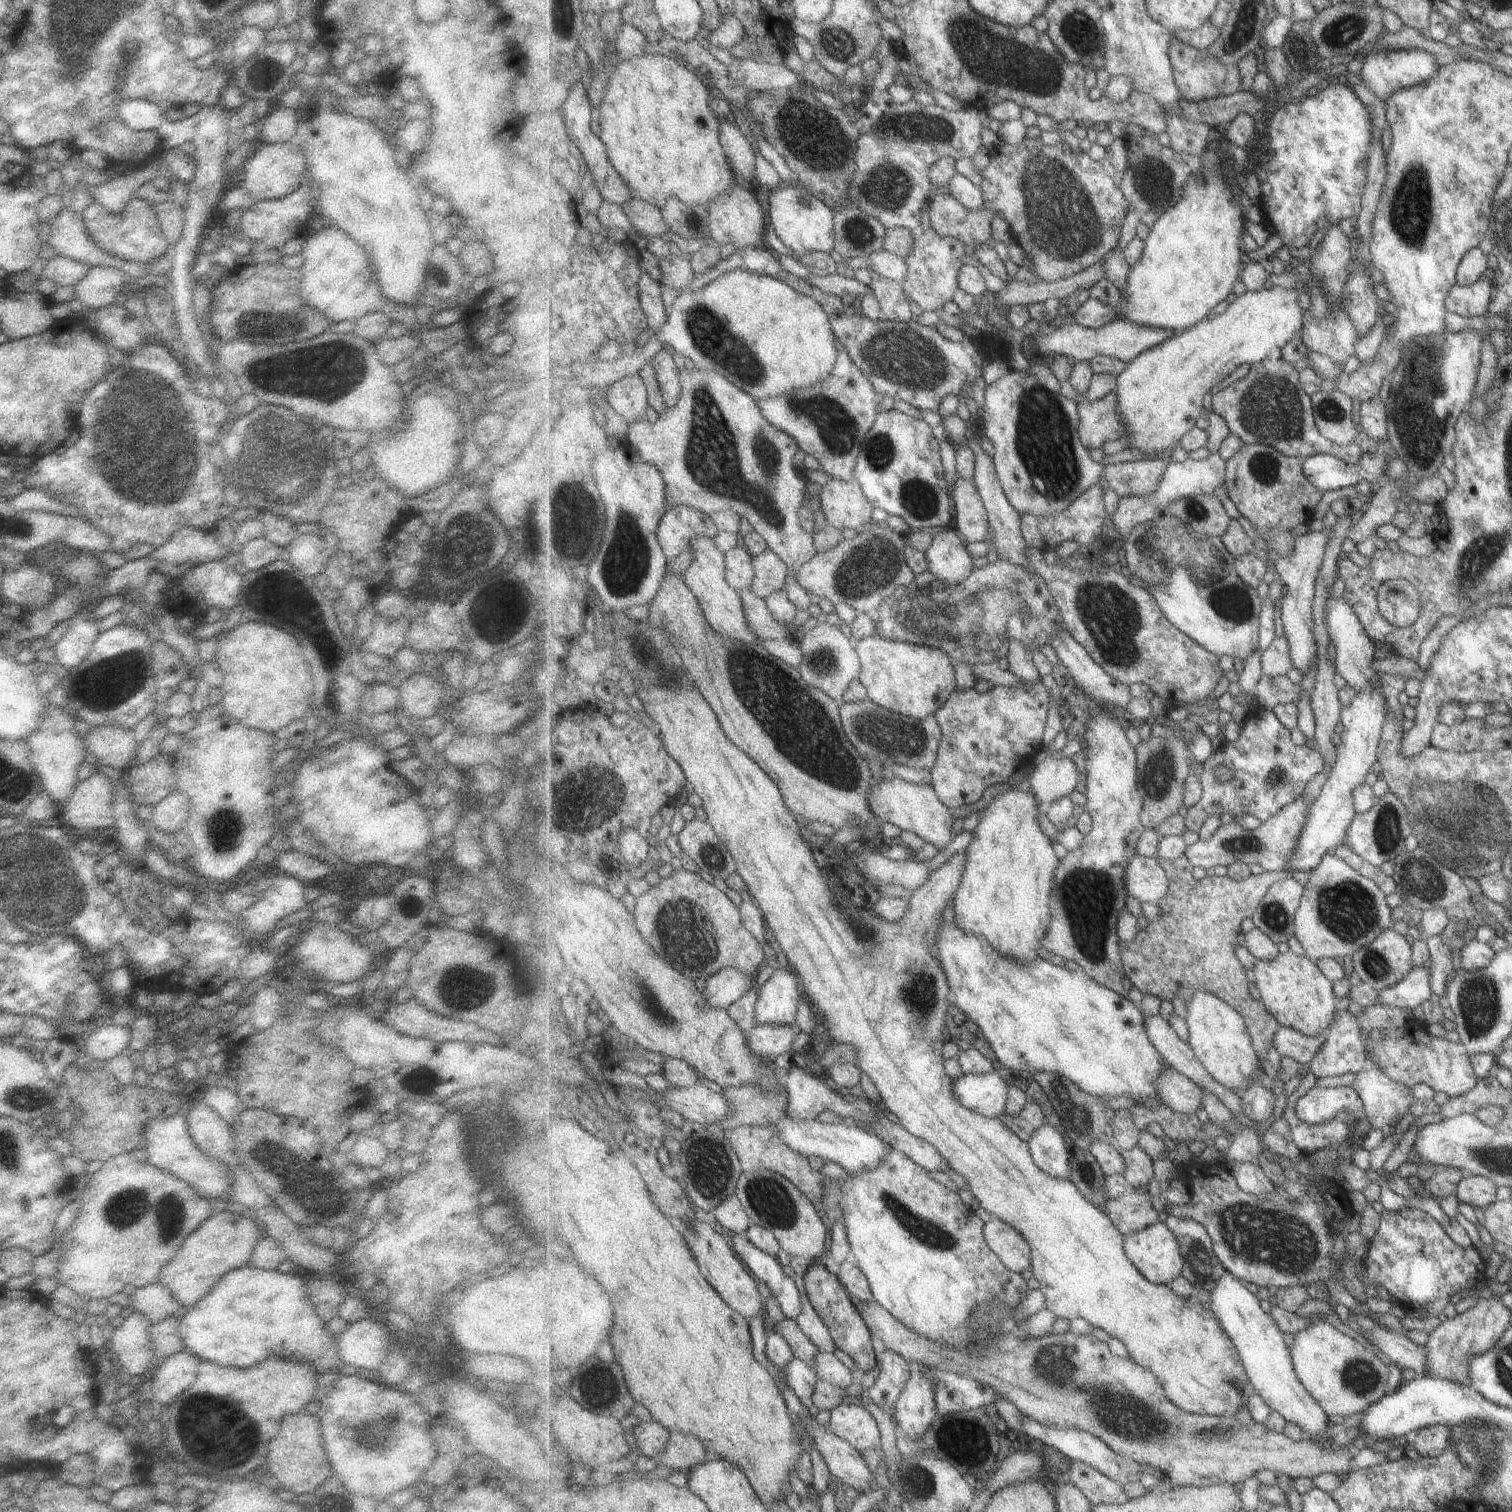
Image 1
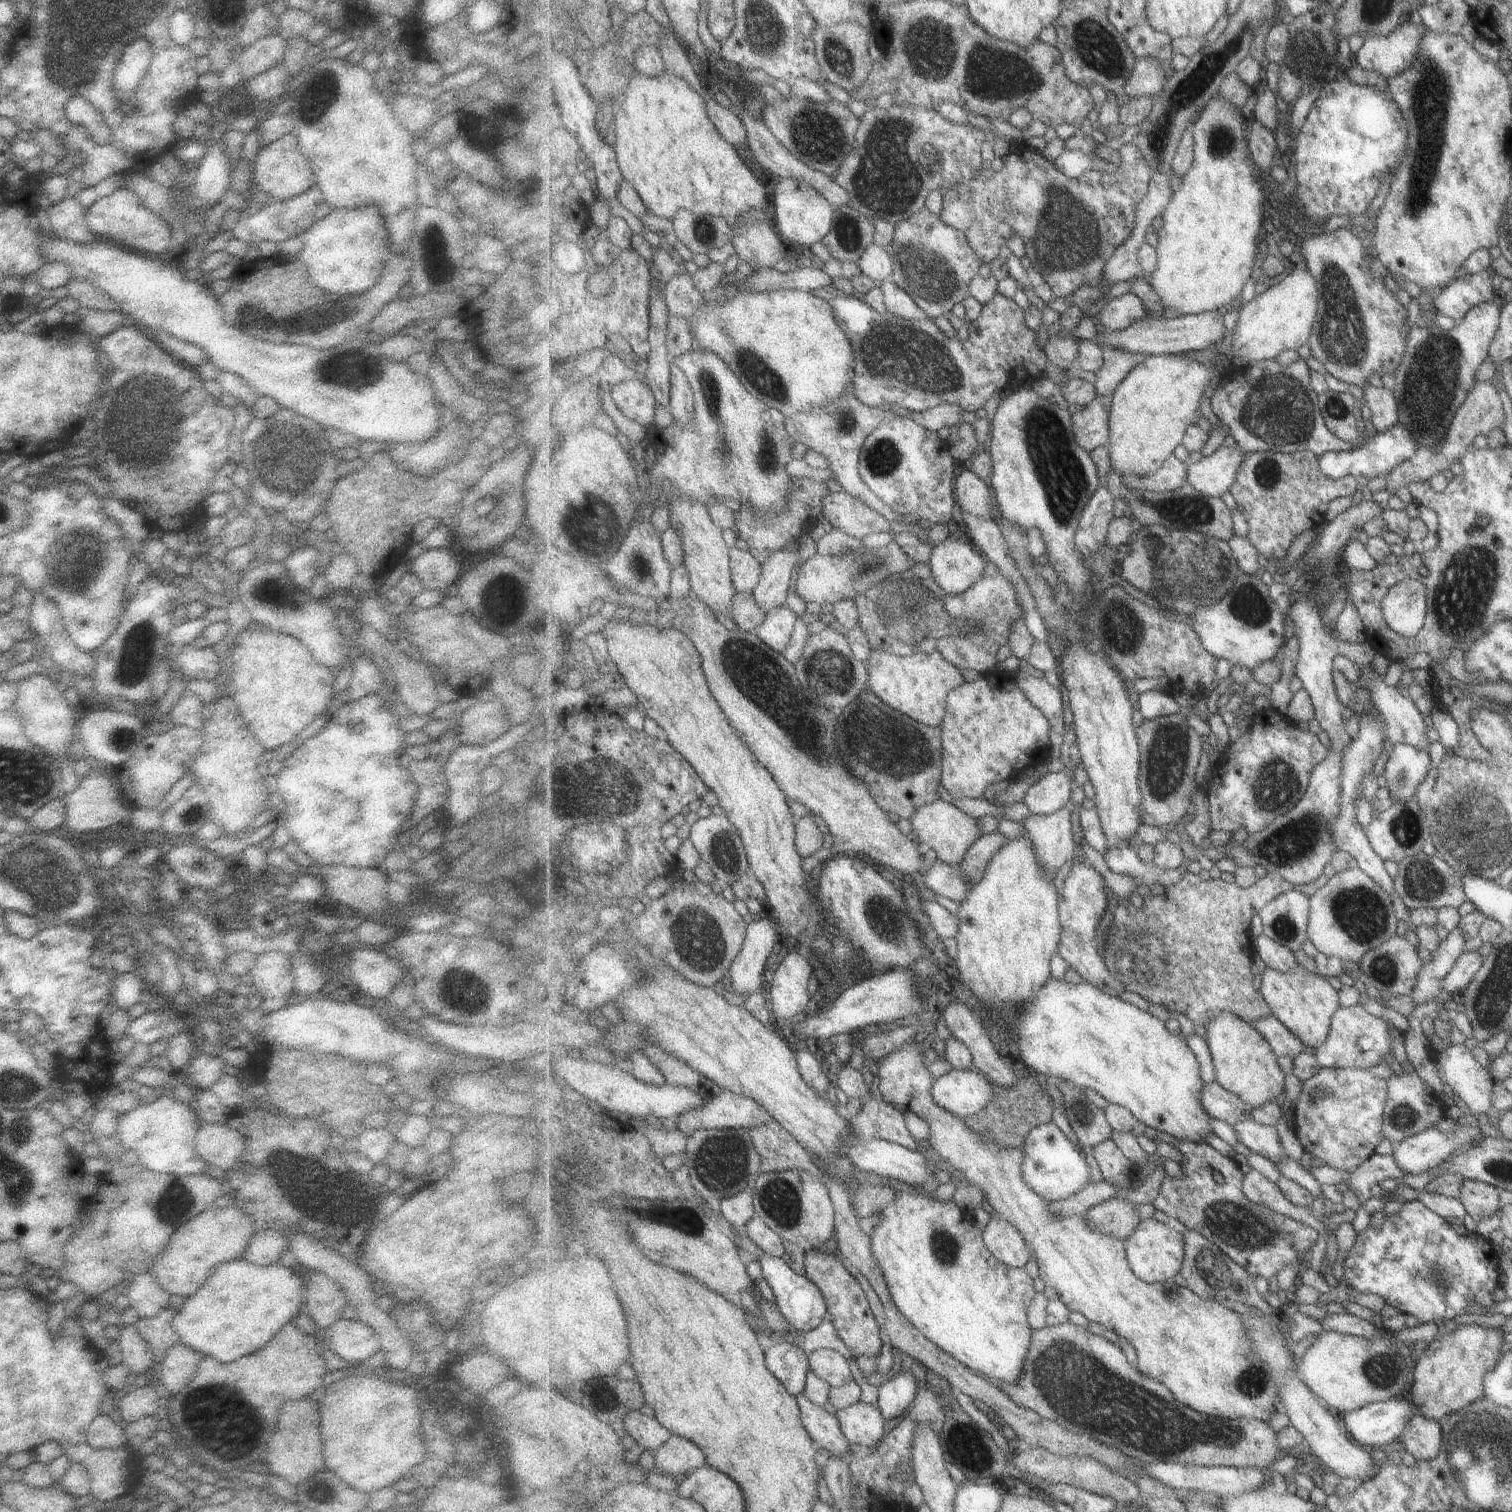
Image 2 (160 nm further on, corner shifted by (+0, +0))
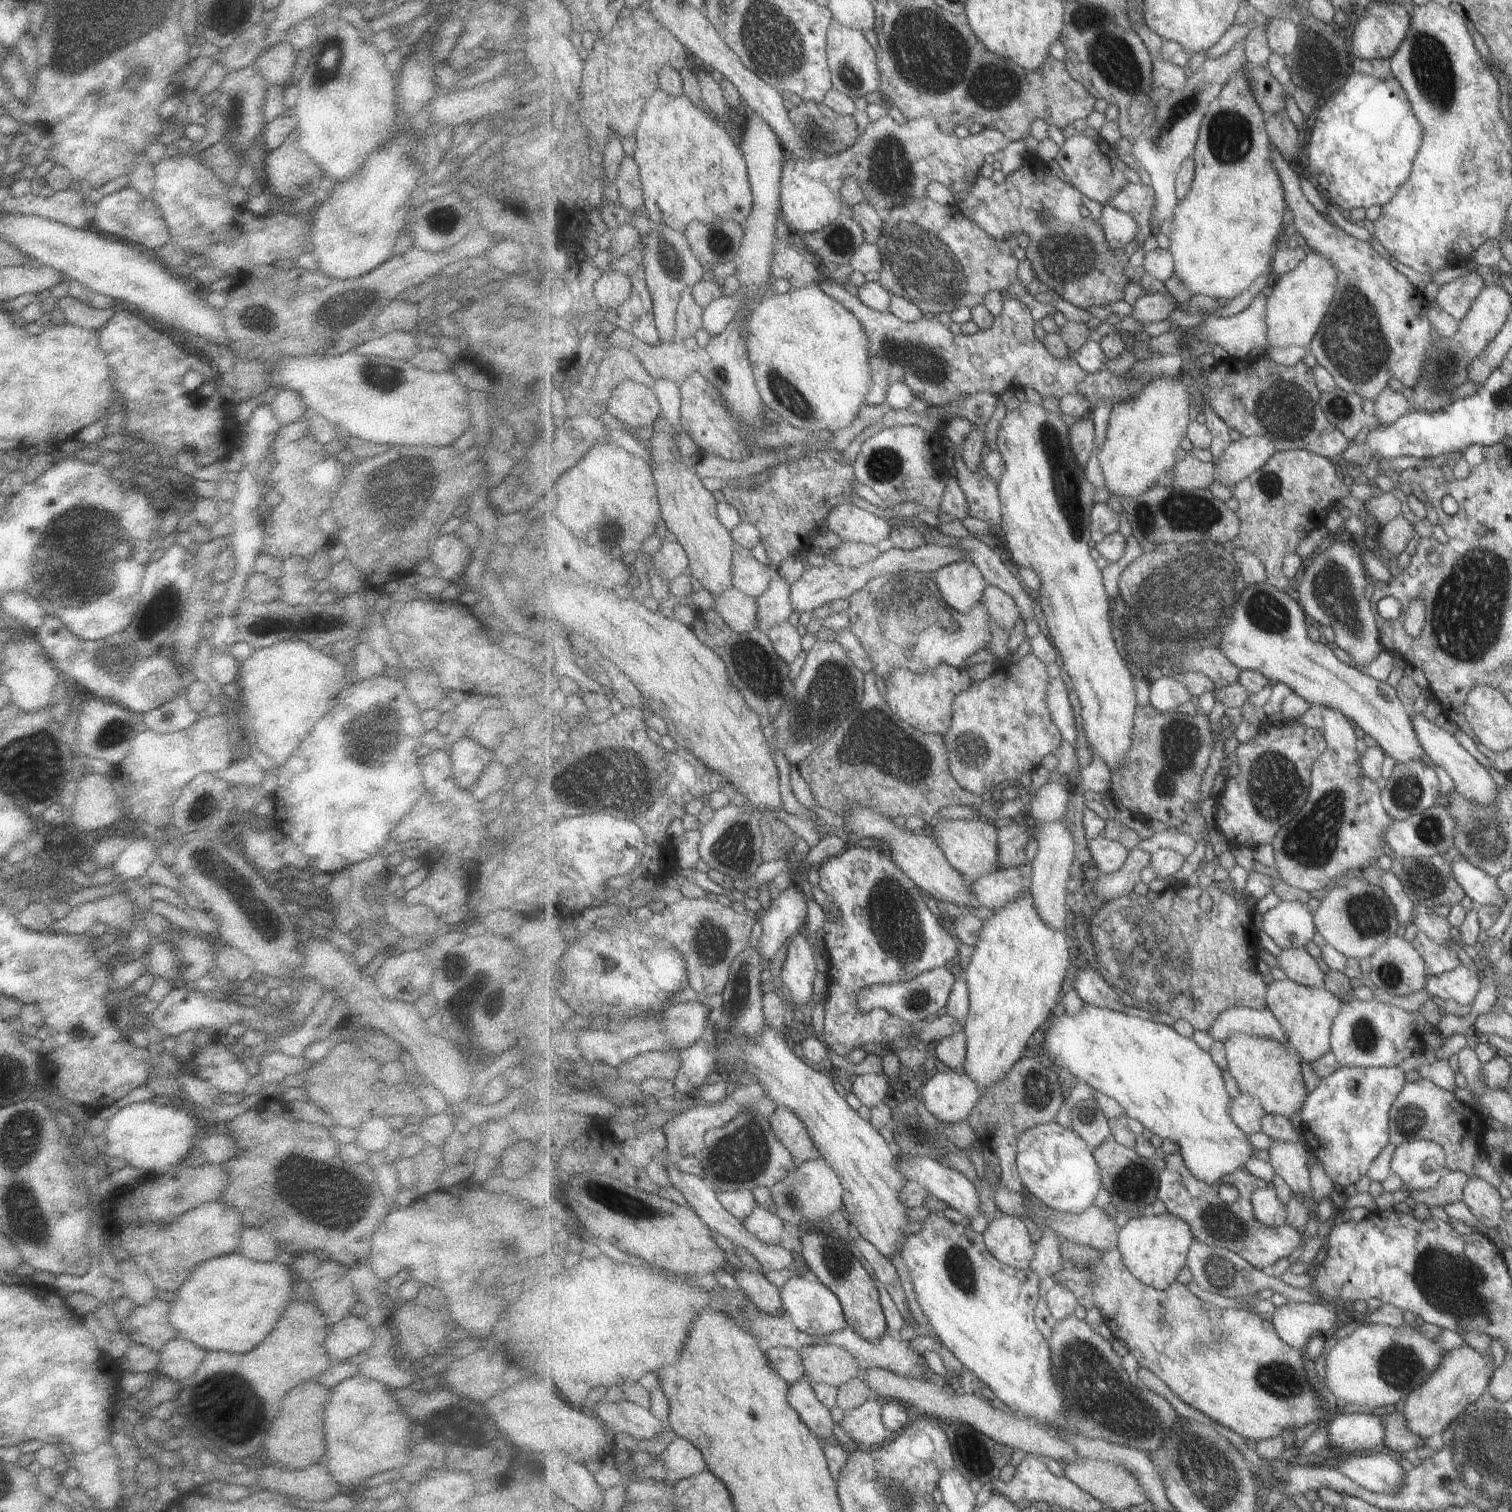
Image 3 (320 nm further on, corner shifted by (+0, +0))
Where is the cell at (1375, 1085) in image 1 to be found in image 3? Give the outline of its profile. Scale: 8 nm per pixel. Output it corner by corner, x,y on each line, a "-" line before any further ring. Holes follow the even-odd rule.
1421,1078
1413,1082
1407,1082
1407,1085
1401,1092
1395,1102
1393,1102
1393,1108
1391,1108
1390,1118
1390,1143
1399,1147
1405,1142
1413,1142
1415,1140
1433,1140
1441,1144
1445,1148
1445,1170
1457,1170
1465,1172
1467,1176
1474,1177
1473,1162
1477,1156
1481,1153
1483,1148
1483,1138
1481,1138
1481,1126
1475,1125
1475,1114
1461,1102
1457,1102
1453,1098
1451,1092
1447,1092
1431,1082
1431,1080
1425,1080

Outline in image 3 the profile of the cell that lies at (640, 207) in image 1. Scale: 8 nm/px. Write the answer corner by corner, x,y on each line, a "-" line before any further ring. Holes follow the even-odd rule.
633,156
623,158
614,182
620,196
617,203
631,212
639,210
639,207
644,204
643,184
639,164
633,160

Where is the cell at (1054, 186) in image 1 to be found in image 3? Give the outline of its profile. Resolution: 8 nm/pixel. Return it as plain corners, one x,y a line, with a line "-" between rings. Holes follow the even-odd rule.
1035,154
1031,155
1034,156
1029,156
1025,160
1025,164
1013,173
1009,173
1001,184
980,175
976,184
973,184
970,189
967,198
956,204
957,210
961,212
961,216
965,216
971,222
974,221
977,226
981,226
995,240
1008,240
1007,238
1021,233
1027,235
1030,238
1030,245
1025,251
1035,276
1051,288
1054,295
1061,296
1071,305
1087,310
1091,306
1105,307
1111,302
1123,300
1125,286
1130,283
1128,276
1125,276
1125,266
1127,266
1129,258
1151,236
1150,217
1156,200
1154,189
1144,179
1137,184
1129,182
1125,188
1119,188
1119,192
1109,198
1109,206
1131,214
1139,226
1139,232
1131,244
1127,244
1123,248
1113,248
1106,238
1100,220
1105,204
1088,198
1081,190
1066,180
1053,178
1047,170
1045,161
-
1041,214
1047,214
1047,220
1041,220

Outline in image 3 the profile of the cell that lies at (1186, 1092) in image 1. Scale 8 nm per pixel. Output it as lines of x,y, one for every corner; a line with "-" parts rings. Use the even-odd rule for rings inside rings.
1241,1093
1239,1096
1231,1098
1231,1106
1229,1106
1229,1114
1233,1118
1233,1122
1246,1132
1253,1134
1254,1132
1262,1132
1261,1124
1263,1118
1267,1116
1267,1112
1257,1096

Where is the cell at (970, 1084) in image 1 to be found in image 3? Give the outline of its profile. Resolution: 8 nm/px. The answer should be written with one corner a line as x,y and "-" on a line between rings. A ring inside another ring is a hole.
943,1067
928,1081
921,1081
918,1092
930,1116
944,1123
963,1122
984,1096
977,1080
963,1070

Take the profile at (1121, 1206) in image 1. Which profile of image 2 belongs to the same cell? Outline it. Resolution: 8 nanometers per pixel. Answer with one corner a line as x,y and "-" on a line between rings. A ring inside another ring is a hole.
1111,1197
1086,1210
1084,1219
1094,1231
1107,1233
1124,1241
1143,1220
1135,1214
1134,1205
1135,1200

